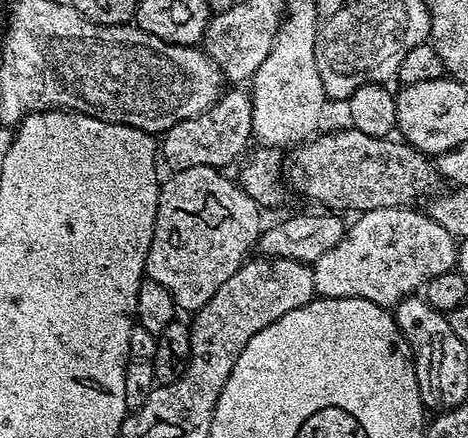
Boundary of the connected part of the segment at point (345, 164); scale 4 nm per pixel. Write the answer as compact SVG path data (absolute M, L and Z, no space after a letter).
M353 129L345 130L334 131L331 135L315 134L309 141L295 146L295 151L288 155L289 186L291 183L304 198L319 203L322 206L319 208L330 213L361 213L385 207L404 207L413 204L413 199L418 199L421 195L429 196L435 190L433 187L440 183L437 166L409 143L394 137L381 139L368 137L368 133L360 133Z

